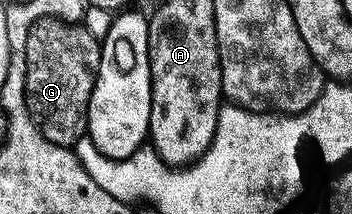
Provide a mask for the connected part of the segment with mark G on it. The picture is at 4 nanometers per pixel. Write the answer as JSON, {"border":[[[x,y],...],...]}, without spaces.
{"border":[[[53,19],[39,22],[29,31],[29,39],[25,43],[25,95],[27,96],[27,114],[33,123],[40,127],[47,125],[79,125],[86,126],[89,99],[93,95],[95,80],[99,74],[101,59],[101,41],[94,37],[79,23],[62,23]]]}

